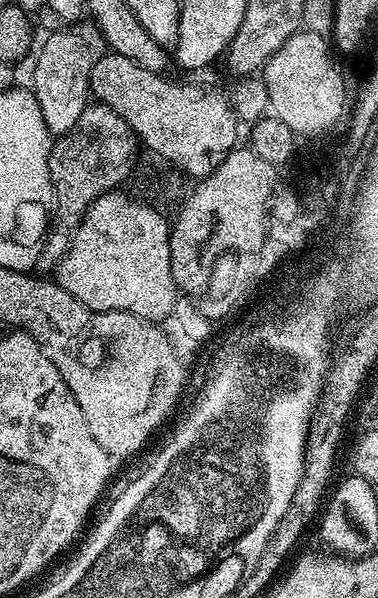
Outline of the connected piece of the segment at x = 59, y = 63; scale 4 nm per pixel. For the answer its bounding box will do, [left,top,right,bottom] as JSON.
[32,22,108,137]

